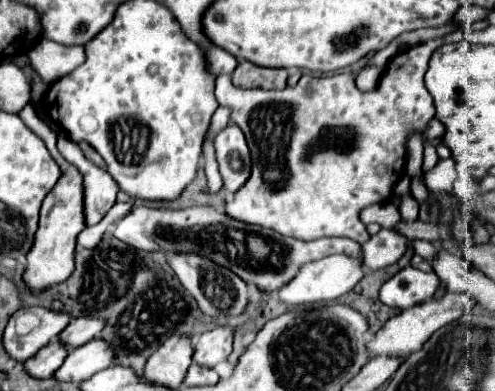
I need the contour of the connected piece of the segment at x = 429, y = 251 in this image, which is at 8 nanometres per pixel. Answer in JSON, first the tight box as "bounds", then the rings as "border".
{"bounds":[411,239,437,261],"border":[[[416,239],[411,242],[411,246],[416,254],[422,256],[428,261],[434,260],[437,250],[430,242]]]}

